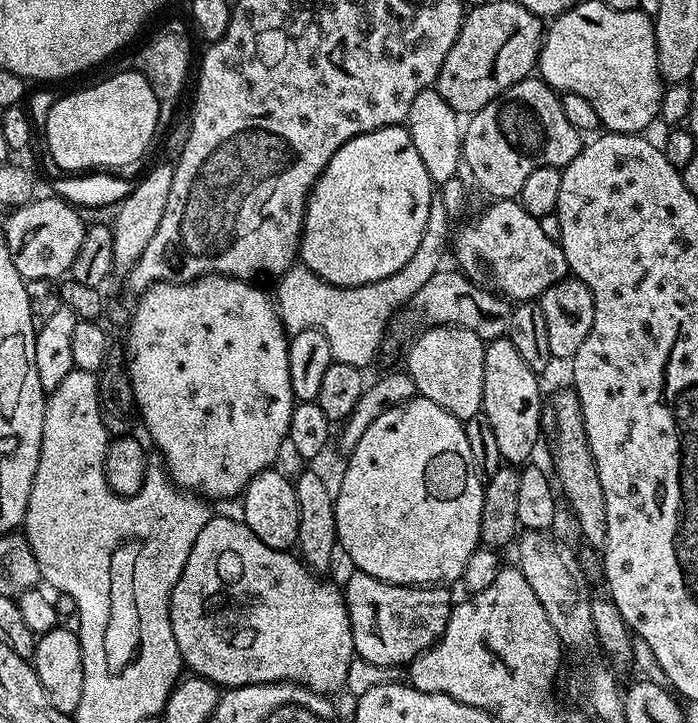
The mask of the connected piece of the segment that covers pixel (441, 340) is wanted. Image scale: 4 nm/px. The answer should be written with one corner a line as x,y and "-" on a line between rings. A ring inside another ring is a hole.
428,326
421,332
424,333
409,346
403,364
417,393
462,422
481,415
485,341
470,330
451,326

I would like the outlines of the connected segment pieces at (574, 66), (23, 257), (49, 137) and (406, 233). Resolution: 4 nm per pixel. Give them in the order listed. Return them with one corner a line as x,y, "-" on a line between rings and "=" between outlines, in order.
577,2
573,8
567,8
565,12
561,12
559,16
555,17
547,25
544,33
544,43
540,45
540,59
538,61
539,79
543,80
548,87
556,89
557,93
573,92
574,94
582,94
582,98
586,98
586,102
590,102
590,106
594,106
601,125
608,132
643,133
645,131
644,127
660,115
660,93
662,91
662,81
660,71
658,70
658,54
654,51
652,43
652,39
654,38
652,21
653,17
639,10
635,12
612,12
610,6
606,6
603,2
596,2
596,4
=
49,194
41,200
40,197
33,198
29,204
11,209
7,215
2,235
8,243
14,270
18,270
26,282
59,281
71,269
74,258
78,258
78,246
82,246
86,220
79,216
81,213
59,196
=
138,70
116,72
109,80
100,80
81,92
72,92
52,104
44,120
44,140
52,160
64,174
87,173
89,170
122,170
127,164
140,160
152,144
156,128
161,127
160,103
150,82
=
395,124
350,138
350,142
343,144
334,158
330,158
308,193
308,205
300,229
299,263
318,274
318,278
339,288
378,282
402,270
402,266
414,258
418,242
422,242
422,230
426,230
426,218
430,218
434,199
432,189
432,178
411,144
406,127

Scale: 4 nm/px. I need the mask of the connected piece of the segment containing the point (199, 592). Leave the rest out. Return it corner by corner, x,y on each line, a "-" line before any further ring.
213,515
212,519
202,526
202,534
194,541
194,550
190,550
190,558
186,558
186,566
170,594
170,626
174,630
174,642
178,642
180,659
183,667
189,673
209,680
210,683
219,686
221,689
237,688
238,686
250,686
251,684
273,684
279,680
287,680
297,684
303,684
311,692
321,694
333,694
341,691
346,682
346,674
350,670
350,662
356,656
354,638
350,630
350,618
348,608
344,604
344,594
339,587
327,584
315,571
312,571
299,555
283,548
271,548
258,538
244,524
243,519
231,520
228,516

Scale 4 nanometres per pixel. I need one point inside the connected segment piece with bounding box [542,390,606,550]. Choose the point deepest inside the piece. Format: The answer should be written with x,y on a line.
562,424

